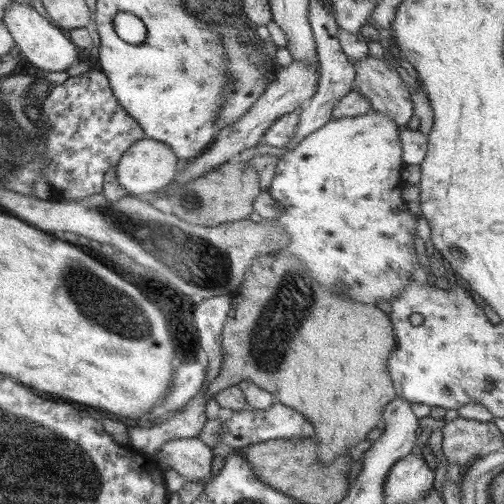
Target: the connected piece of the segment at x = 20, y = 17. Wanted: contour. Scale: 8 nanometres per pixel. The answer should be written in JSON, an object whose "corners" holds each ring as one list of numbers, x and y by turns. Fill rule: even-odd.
{"corners":[[12,1,5,10,2,21,8,27,22,56,34,66,47,72,68,70,78,61,78,47,70,41,66,30,52,24,48,18,39,14,34,7,26,3]]}

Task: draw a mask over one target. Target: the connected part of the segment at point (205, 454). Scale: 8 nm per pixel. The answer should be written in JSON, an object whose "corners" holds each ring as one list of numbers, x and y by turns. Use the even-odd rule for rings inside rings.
{"corners":[[177,438,165,442,159,451,149,456,162,470,176,471,185,476,189,485,205,487,211,481,212,449,199,438]]}

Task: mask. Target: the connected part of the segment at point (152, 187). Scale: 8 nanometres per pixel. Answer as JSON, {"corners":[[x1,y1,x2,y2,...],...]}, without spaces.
{"corners":[[144,137,132,144,116,163,115,173,120,186,123,186,130,195,148,198,157,195,160,190,168,187,176,178,176,162,179,158,176,153,163,142]]}

